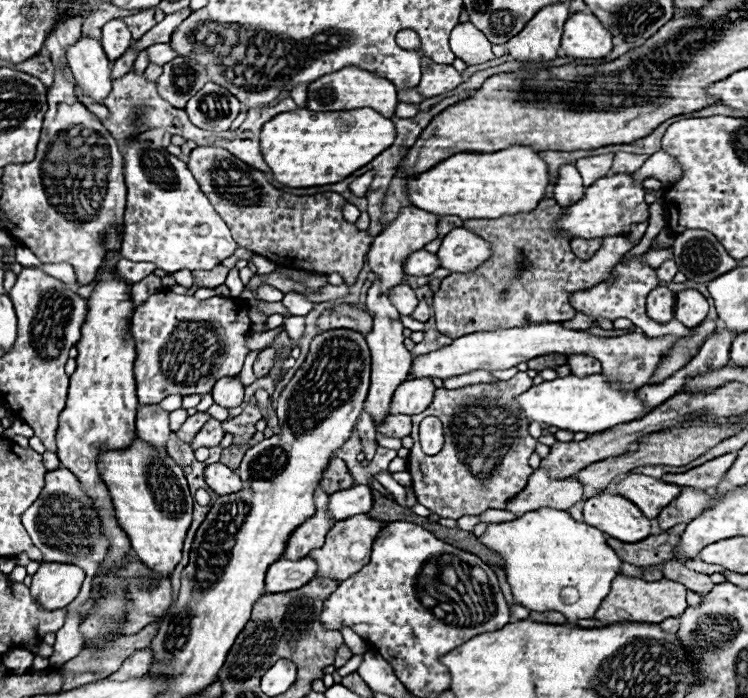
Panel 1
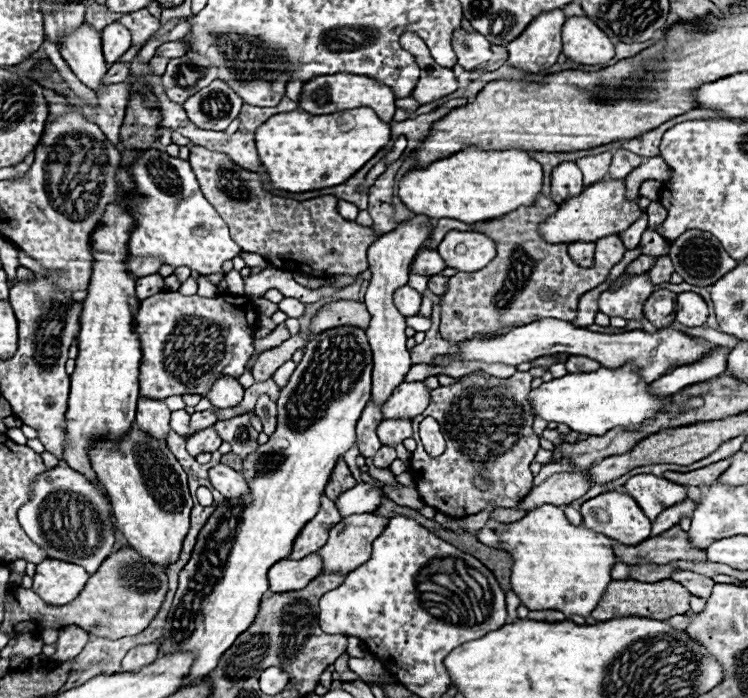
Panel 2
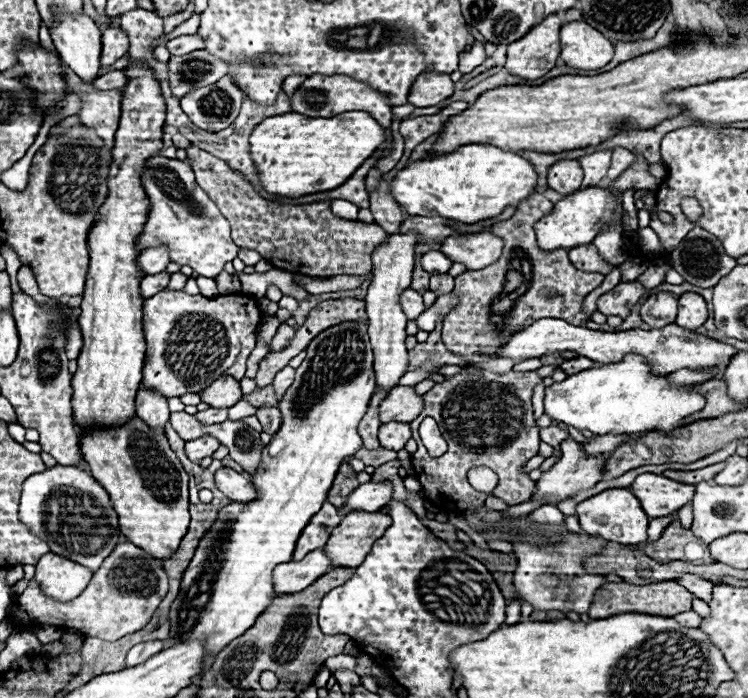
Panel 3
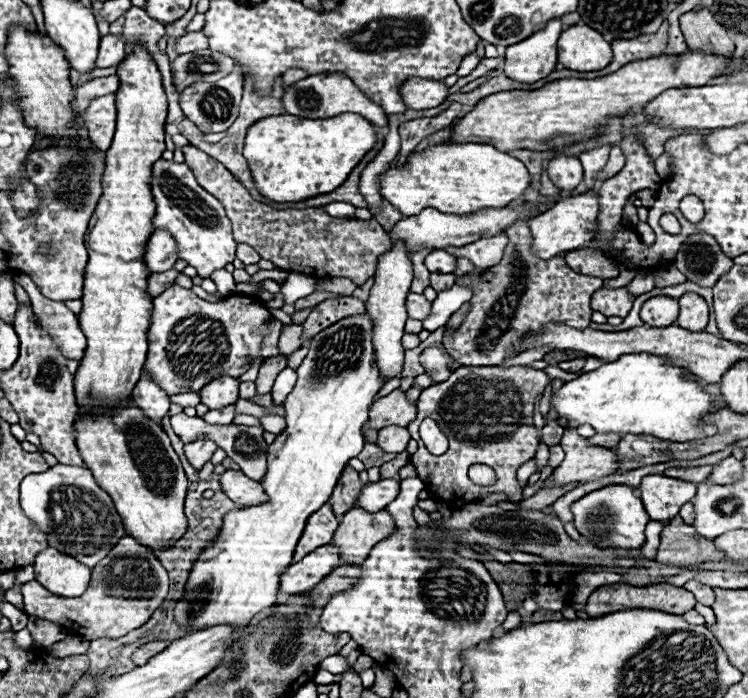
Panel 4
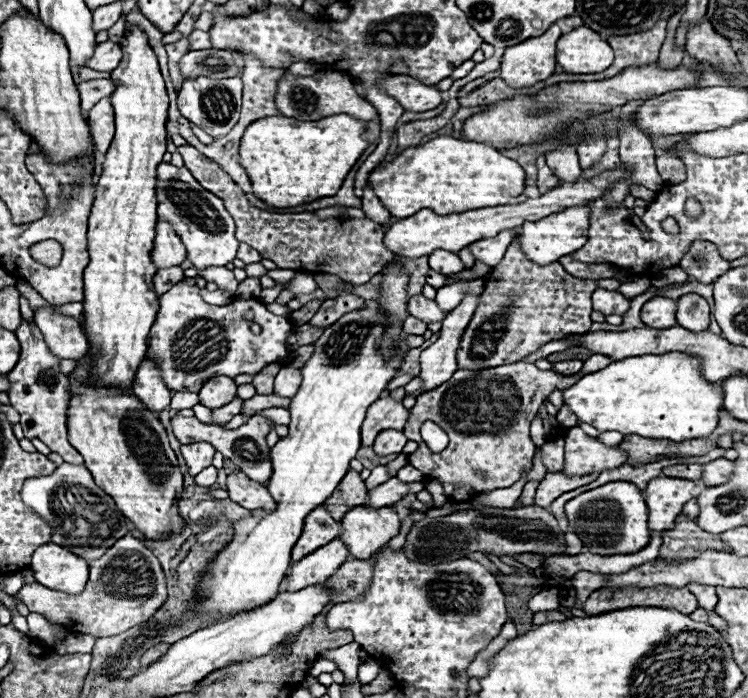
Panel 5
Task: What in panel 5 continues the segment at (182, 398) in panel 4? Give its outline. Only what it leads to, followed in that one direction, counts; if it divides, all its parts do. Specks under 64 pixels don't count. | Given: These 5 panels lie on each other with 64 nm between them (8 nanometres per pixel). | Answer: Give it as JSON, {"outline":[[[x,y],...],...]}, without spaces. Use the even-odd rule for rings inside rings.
{"outline":[[[176,392],[172,396],[172,408],[174,410],[184,410],[184,408],[192,408],[198,404],[198,394],[194,392]]]}

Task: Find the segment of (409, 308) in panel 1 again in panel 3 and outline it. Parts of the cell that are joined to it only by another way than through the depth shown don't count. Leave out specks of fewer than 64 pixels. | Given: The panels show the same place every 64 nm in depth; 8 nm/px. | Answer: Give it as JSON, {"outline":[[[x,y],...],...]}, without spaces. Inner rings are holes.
{"outline":[[[412,288],[404,290],[404,294],[402,294],[402,298],[400,298],[400,304],[402,304],[402,310],[404,310],[404,314],[408,316],[408,320],[416,320],[416,318],[426,310],[424,300],[422,300],[422,294],[418,294],[418,292],[412,290]]]}

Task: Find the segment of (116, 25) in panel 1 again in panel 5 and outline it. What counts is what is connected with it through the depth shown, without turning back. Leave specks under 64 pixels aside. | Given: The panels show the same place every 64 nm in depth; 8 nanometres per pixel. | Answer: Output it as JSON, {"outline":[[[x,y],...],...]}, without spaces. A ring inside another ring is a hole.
{"outline":[[[104,42],[104,44],[98,44],[92,58],[86,62],[88,68],[92,70],[98,70],[98,72],[112,72],[122,60],[122,50],[116,42]]]}

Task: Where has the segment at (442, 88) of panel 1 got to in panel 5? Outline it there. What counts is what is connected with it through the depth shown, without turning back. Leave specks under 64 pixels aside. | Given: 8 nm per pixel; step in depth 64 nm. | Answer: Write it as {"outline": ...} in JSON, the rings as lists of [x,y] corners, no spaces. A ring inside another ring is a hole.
{"outline":[[[388,76],[376,82],[380,90],[396,98],[406,112],[426,112],[440,104],[440,92],[436,86],[424,86],[410,76]]]}

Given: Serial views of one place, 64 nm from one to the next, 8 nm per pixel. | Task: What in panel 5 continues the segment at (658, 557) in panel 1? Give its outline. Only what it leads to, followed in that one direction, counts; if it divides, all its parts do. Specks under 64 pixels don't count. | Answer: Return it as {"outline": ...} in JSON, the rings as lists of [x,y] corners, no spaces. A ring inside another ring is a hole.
{"outline":[[[684,514],[676,518],[674,530],[662,532],[662,538],[664,538],[664,544],[660,548],[660,558],[664,560],[686,560],[696,556],[696,552],[704,552],[710,548],[730,552],[730,546],[724,544],[718,534],[700,530],[698,522]]]}

